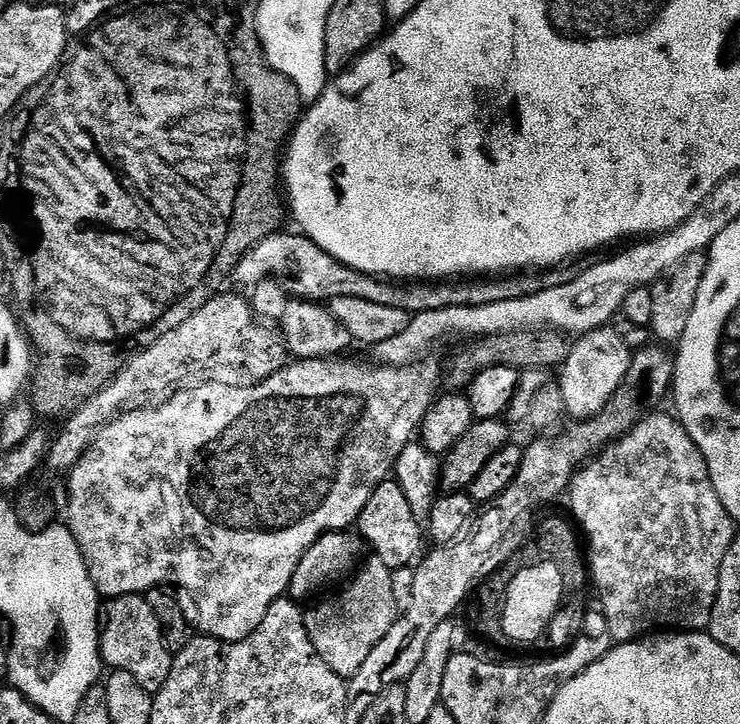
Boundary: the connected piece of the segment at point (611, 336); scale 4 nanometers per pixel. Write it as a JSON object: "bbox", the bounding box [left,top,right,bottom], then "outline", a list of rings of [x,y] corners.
{"bbox":[558,326,633,420],"outline":[[[605,326],[579,337],[569,347],[566,362],[558,369],[558,383],[566,402],[566,413],[576,420],[596,416],[610,398],[624,385],[626,370],[630,370],[633,351],[611,326]]]}

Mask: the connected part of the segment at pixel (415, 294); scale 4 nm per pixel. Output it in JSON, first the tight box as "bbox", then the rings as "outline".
{"bbox":[234,230,573,314],"outline":[[[277,230],[258,242],[236,264],[234,280],[245,284],[248,290],[264,280],[278,280],[289,297],[297,300],[330,302],[334,298],[362,298],[378,302],[378,306],[394,306],[409,314],[426,310],[442,310],[450,306],[490,306],[490,302],[510,302],[510,298],[526,298],[554,286],[562,286],[573,277],[568,270],[548,270],[543,274],[512,274],[507,278],[472,278],[467,282],[397,282],[365,272],[358,272],[338,262],[313,240],[295,231]]]}

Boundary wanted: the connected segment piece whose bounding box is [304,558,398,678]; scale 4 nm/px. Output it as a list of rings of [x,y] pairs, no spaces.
[[[375,558],[369,560],[368,565],[365,563],[351,577],[353,580],[349,588],[344,588],[337,596],[322,601],[317,608],[307,609],[304,612],[306,630],[310,634],[310,642],[314,642],[314,650],[318,650],[322,662],[326,662],[326,666],[330,666],[330,670],[334,670],[334,674],[345,678],[358,674],[362,662],[366,662],[366,657],[370,655],[370,650],[374,650],[374,646],[378,646],[378,642],[382,642],[382,638],[386,638],[386,630],[390,630],[390,626],[394,626],[398,615],[394,602],[394,589],[391,588],[392,569],[381,560]]]

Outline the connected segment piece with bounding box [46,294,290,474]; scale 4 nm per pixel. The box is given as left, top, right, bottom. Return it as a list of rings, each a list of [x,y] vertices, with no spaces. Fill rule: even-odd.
[[[224,295],[213,296],[208,304],[202,306],[196,313],[190,314],[190,318],[186,318],[186,322],[182,322],[182,326],[170,330],[170,334],[163,334],[162,338],[158,338],[158,342],[154,342],[154,346],[150,346],[134,358],[130,358],[130,362],[126,362],[126,366],[122,366],[120,373],[101,392],[94,394],[77,412],[69,416],[63,423],[64,429],[51,441],[46,457],[47,467],[50,466],[61,474],[71,472],[72,467],[82,458],[82,454],[86,454],[86,450],[94,442],[94,438],[110,421],[124,412],[149,407],[157,398],[167,397],[181,386],[187,385],[197,378],[207,378],[212,382],[249,388],[260,384],[274,373],[282,371],[289,363],[290,353],[281,333],[275,327],[261,322],[256,313],[252,311],[251,303],[245,297],[243,300],[240,296]]]

